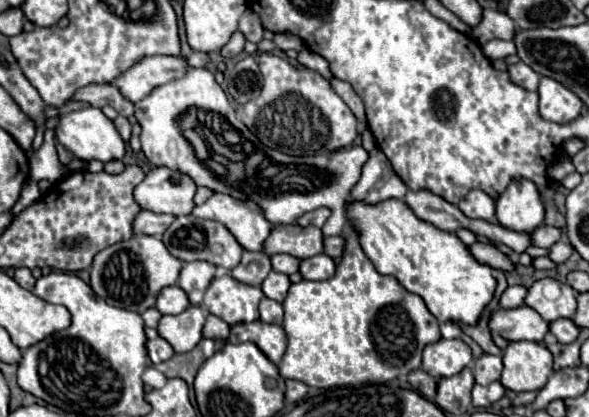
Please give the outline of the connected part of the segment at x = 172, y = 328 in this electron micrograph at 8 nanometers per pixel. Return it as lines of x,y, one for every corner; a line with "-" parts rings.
187,307
179,315
165,315
159,321
159,335
175,349
175,353
187,353
201,341
201,329
205,315
201,307

